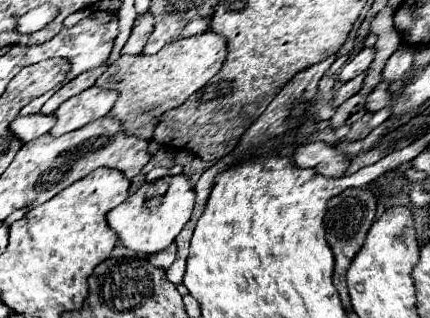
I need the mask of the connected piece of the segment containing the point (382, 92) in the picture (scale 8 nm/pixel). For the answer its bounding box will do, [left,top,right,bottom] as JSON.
[368,81,389,112]

